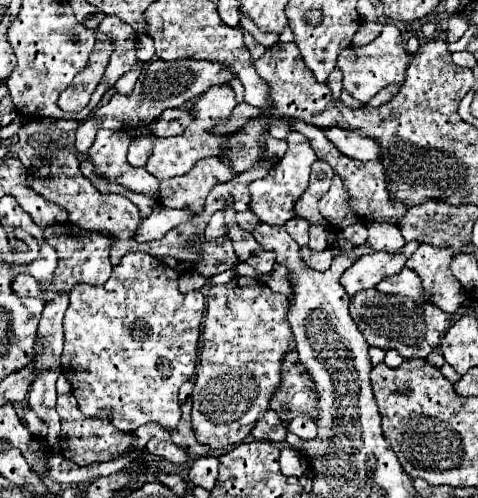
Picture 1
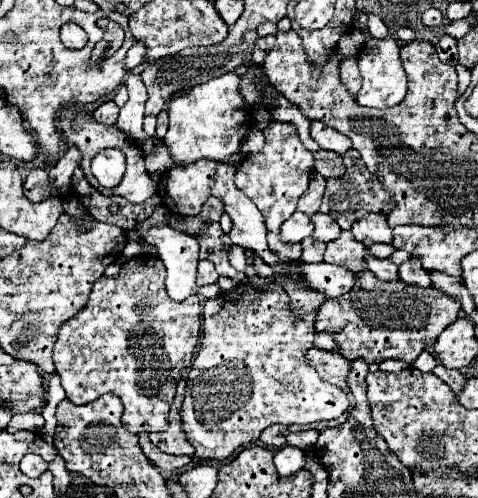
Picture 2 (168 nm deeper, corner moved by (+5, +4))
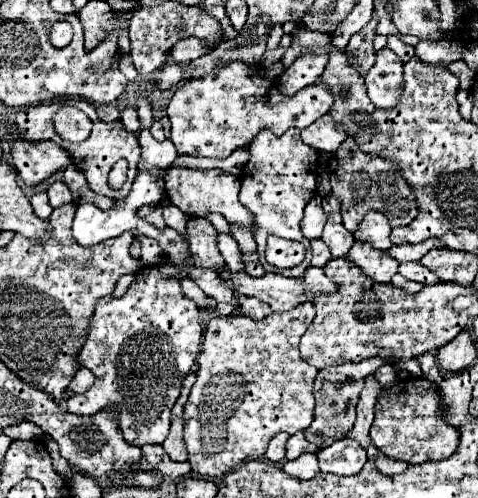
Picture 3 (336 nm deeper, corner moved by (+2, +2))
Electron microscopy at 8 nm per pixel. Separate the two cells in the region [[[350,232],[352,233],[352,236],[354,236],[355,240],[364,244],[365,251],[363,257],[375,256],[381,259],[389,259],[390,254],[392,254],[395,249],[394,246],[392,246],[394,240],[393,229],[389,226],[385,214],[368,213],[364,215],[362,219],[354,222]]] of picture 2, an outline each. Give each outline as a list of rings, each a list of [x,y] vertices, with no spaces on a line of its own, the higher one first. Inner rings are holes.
[[[382,213],[364,215],[354,222],[350,232],[364,247],[377,243],[392,244],[394,240],[393,229],[389,226],[386,215]]]
[[[384,243],[372,244],[370,246],[365,246],[363,257],[375,256],[381,259],[389,259],[390,254],[392,254],[394,249],[395,248],[394,246],[392,246],[392,244]]]

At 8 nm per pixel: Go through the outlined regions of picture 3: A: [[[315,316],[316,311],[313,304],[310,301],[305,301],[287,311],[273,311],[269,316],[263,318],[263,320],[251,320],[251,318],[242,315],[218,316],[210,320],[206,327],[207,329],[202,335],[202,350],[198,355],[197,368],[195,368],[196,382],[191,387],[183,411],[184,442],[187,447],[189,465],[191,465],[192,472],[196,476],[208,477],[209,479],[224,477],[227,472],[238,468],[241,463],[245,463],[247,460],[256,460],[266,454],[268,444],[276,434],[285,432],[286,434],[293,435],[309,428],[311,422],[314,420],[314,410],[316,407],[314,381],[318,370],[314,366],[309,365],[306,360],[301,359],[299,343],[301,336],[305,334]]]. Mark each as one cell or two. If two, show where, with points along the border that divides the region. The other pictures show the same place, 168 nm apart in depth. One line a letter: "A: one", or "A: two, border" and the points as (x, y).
A: one

